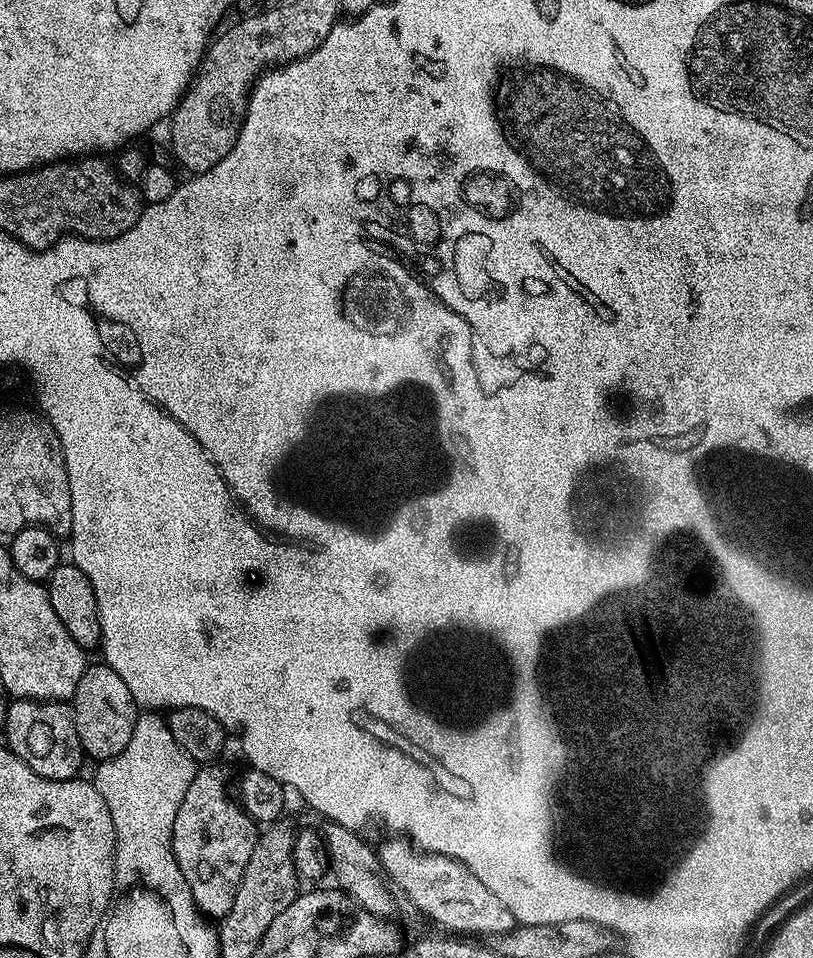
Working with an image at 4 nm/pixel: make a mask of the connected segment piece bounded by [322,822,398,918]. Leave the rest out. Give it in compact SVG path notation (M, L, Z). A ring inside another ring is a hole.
M331 822L325 823L322 828L322 835L324 837L324 845L328 851L328 866L330 869L330 876L335 887L349 896L352 901L360 908L365 908L370 914L378 917L392 918L396 912L396 896L398 900L398 892L395 887L389 886L390 881L384 874L384 868L380 865L380 858L375 847L371 848L366 841L363 840L361 833L354 828L347 828L341 824L333 824Z

